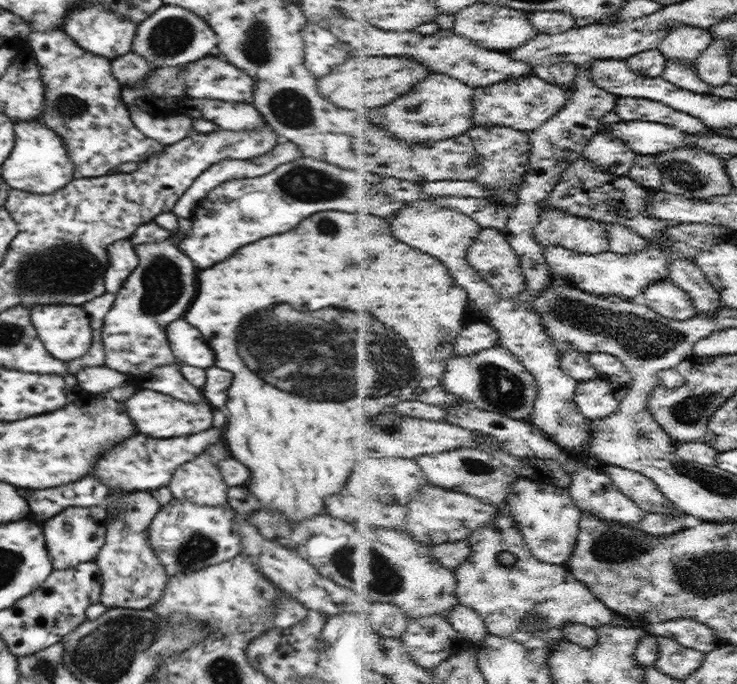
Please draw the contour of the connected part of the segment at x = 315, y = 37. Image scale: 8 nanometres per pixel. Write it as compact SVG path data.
M307 21L302 31L304 41L304 66L318 78L326 76L348 57L344 42L340 42L328 28Z

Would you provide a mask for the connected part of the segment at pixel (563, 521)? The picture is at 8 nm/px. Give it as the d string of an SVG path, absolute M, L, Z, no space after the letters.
M521 476L510 490L507 508L514 512L527 543L533 553L547 563L568 565L579 546L583 508L576 502L569 488L540 483Z

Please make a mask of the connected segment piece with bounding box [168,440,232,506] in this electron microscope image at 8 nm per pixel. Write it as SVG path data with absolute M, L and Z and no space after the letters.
M221 440L207 448L204 454L179 466L168 486L173 498L200 505L225 505L229 486L220 475L217 462L231 457L227 445Z

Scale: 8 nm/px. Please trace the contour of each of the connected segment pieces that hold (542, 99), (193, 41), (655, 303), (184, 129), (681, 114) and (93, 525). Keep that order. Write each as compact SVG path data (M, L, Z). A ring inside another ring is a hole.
M530 75L510 79L491 87L478 87L475 94L476 127L507 126L528 131L538 131L543 124L558 115L571 100L572 90L549 83L541 76Z
M163 4L148 20L136 27L131 51L145 58L152 66L182 66L210 56L216 51L218 37L212 27L194 12L186 8Z
M671 275L648 288L642 300L668 318L686 321L699 315L691 293L672 281Z
M128 105L127 109L129 110L129 115L131 116L132 122L134 123L134 126L142 134L146 134L148 138L151 138L152 140L155 140L156 142L160 142L160 144L174 144L174 142L178 142L178 140L182 140L190 130L192 130L192 120L190 118L186 118L186 116L170 116L170 118L156 118L156 116L152 116L152 114L148 114L148 112L144 112L144 110L148 109L142 109L138 105Z
M633 96L619 97L614 111L622 120L646 120L662 124L670 124L676 128L684 129L690 134L707 134L711 128L700 117L683 109L674 108L664 101L641 99Z
M104 505L65 507L60 514L48 519L43 531L53 570L72 568L77 564L95 560L105 543L107 515L108 510Z

